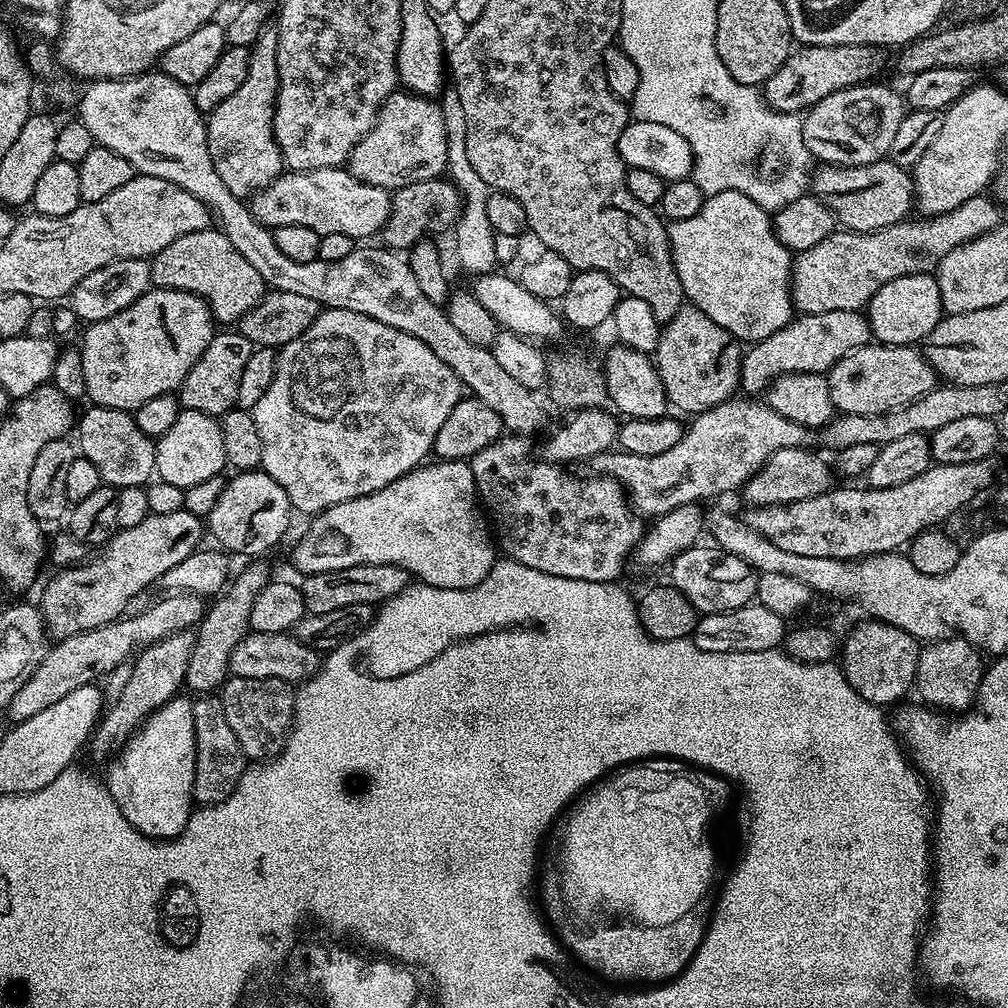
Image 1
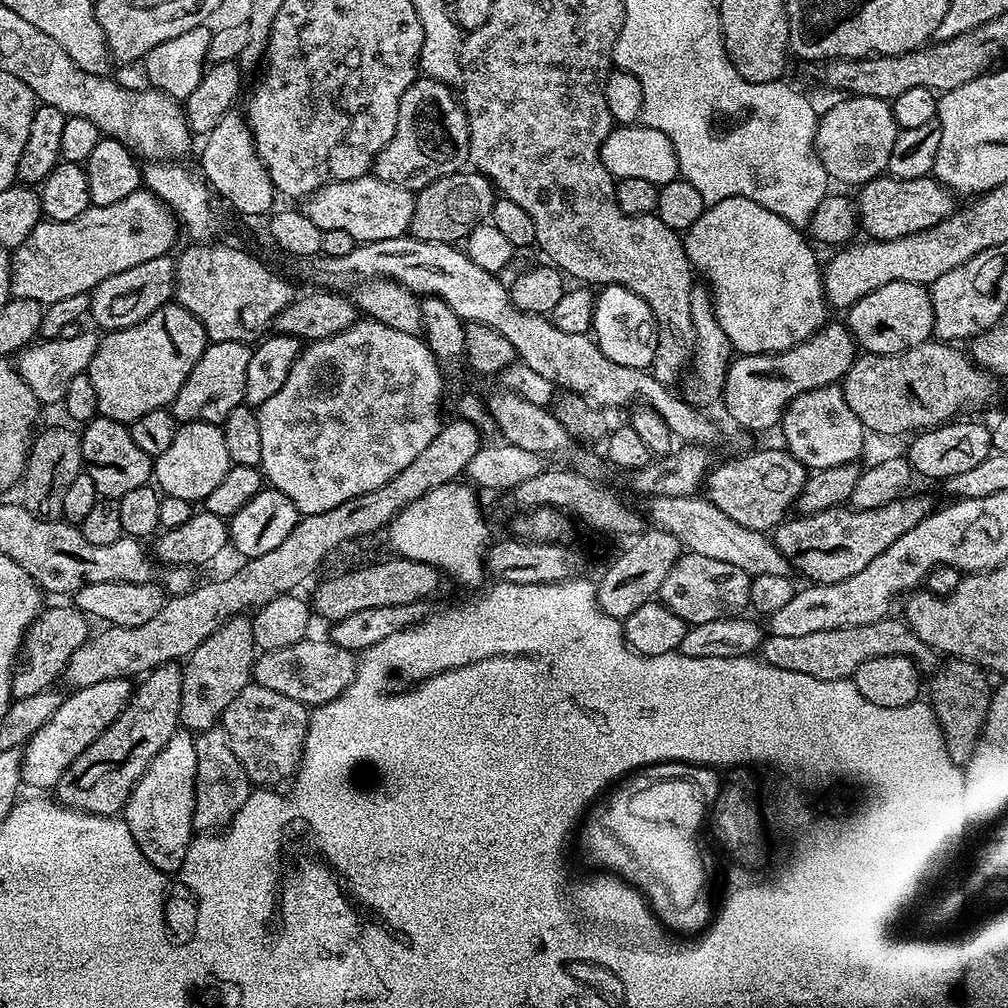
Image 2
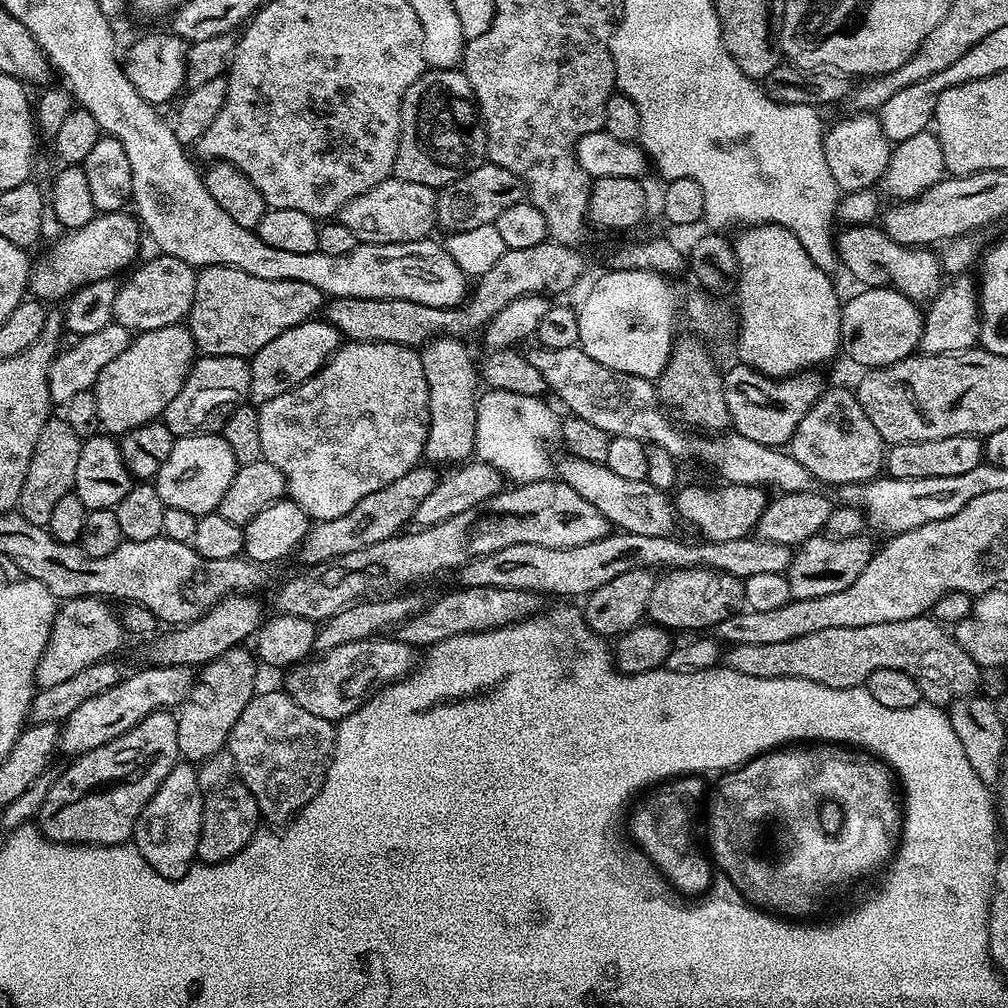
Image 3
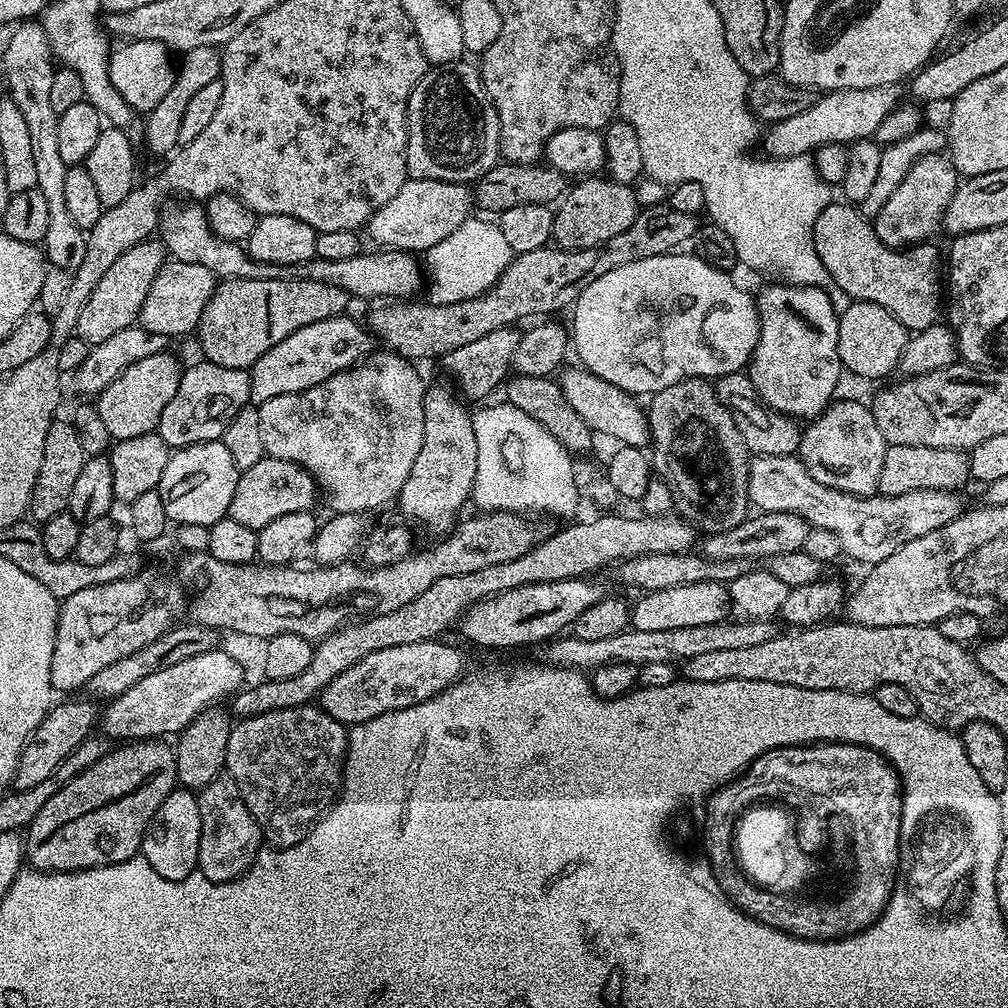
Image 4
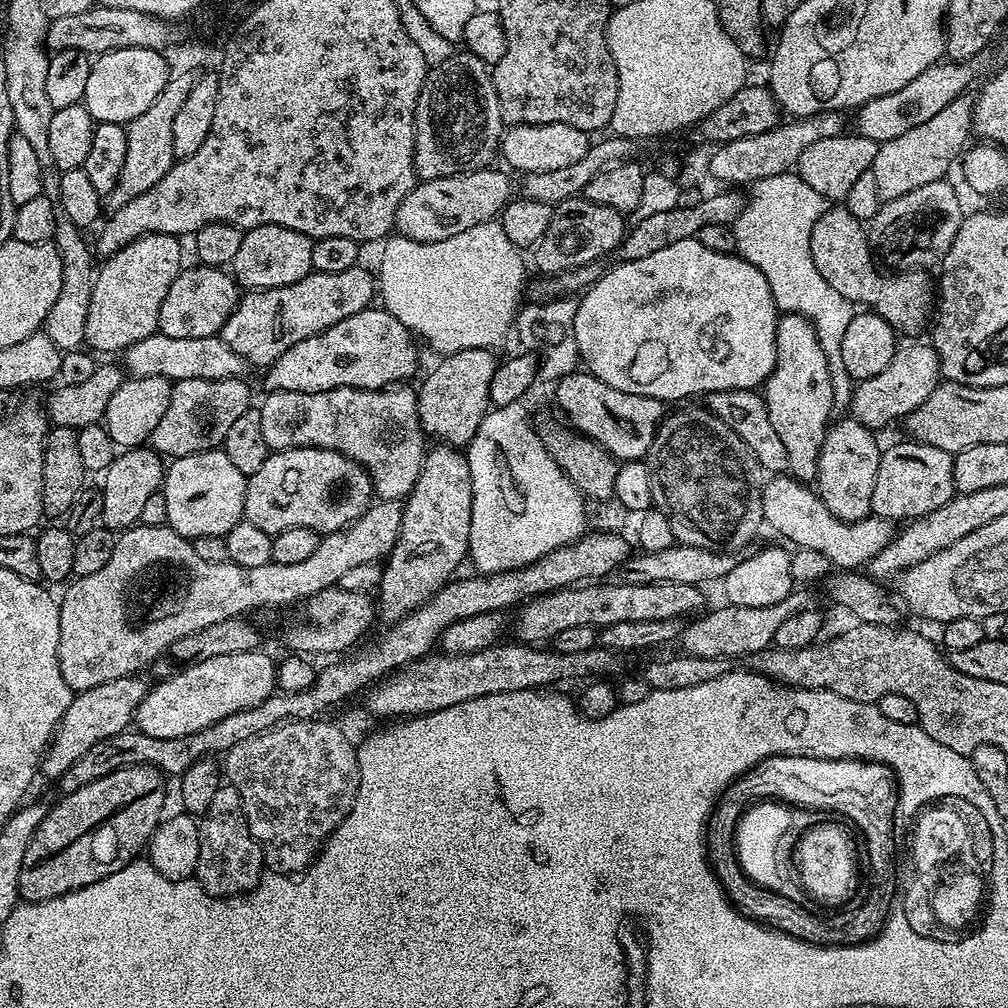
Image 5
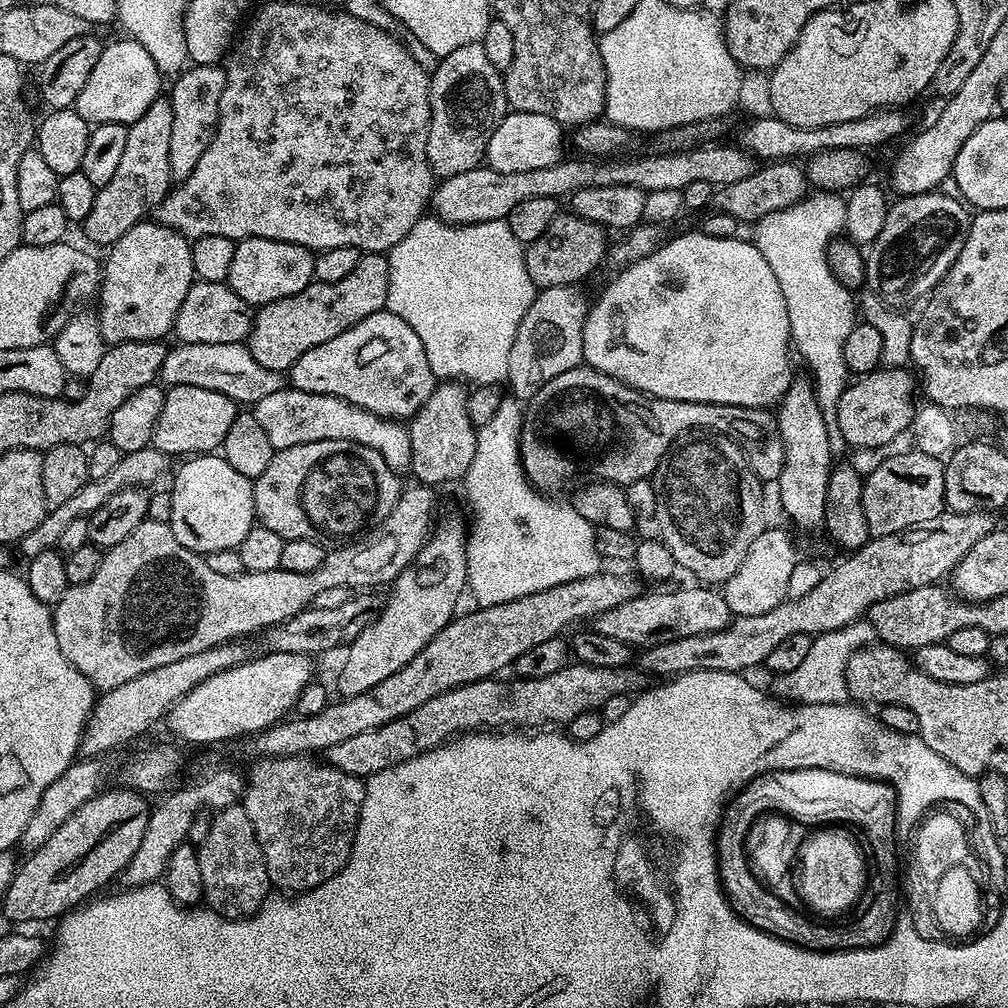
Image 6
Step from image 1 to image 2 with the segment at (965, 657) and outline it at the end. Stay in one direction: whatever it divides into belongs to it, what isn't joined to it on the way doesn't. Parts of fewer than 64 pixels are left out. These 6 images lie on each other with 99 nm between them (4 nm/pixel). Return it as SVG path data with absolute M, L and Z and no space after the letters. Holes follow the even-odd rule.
M955 658L946 662L948 663L937 672L932 680L928 700L944 732L947 754L956 765L963 768L968 764L972 747L976 743L981 728L984 727L992 686L991 683L988 684L987 673L979 665Z

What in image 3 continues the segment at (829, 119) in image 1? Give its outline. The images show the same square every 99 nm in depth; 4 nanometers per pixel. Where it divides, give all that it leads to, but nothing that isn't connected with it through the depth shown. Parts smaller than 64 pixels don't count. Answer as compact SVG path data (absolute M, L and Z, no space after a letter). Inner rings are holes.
M870 112L851 115L824 133L826 166L830 166L830 174L834 174L834 182L840 187L841 193L857 192L879 185L884 179L884 171L894 147L893 141L882 134L879 115Z

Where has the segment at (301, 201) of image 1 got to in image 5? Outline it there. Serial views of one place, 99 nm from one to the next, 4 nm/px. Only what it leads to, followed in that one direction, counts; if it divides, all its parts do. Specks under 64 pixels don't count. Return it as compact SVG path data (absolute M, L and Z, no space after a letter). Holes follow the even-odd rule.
M489 166L461 176L420 180L402 198L402 206L396 211L395 231L414 242L442 242L442 238L454 238L454 234L462 234L470 226L495 221L514 196L514 180L512 184L509 173L504 172Z

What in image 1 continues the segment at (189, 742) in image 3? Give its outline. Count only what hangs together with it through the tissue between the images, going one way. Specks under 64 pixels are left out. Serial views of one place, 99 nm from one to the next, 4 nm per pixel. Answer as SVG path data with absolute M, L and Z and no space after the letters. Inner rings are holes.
M256 558L245 563L248 565L237 576L235 573L227 587L207 605L204 617L196 628L193 653L190 655L190 664L187 667L184 680L189 693L213 693L227 680L230 654L233 653L238 642L248 635L250 631L250 609L254 607L258 594L267 586L270 579L266 561L267 559L264 558Z

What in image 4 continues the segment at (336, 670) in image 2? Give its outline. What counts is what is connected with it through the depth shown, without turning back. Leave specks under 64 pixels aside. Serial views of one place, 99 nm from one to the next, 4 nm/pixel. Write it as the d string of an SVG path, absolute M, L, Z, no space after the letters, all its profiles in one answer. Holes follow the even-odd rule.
M440 638L406 642L406 646L386 646L386 650L366 654L320 691L319 707L339 724L351 726L434 698L465 675L463 654L444 642Z

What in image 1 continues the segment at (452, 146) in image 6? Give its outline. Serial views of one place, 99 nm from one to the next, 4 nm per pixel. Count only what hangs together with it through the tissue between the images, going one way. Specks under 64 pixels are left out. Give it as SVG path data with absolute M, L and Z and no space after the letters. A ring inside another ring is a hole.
M397 90L388 97L376 115L376 125L356 143L348 156L347 171L370 186L395 190L419 180L437 179L447 169L447 130L443 112L435 99Z

